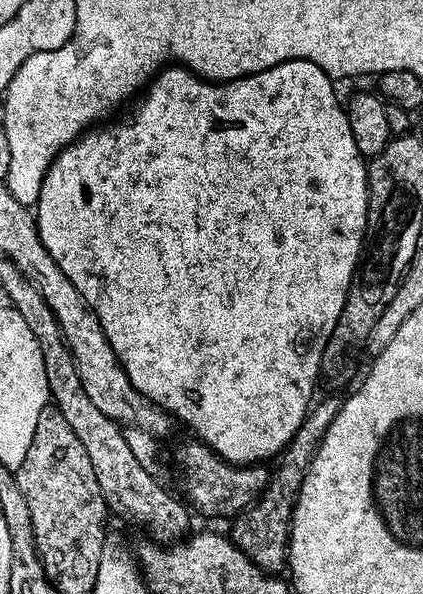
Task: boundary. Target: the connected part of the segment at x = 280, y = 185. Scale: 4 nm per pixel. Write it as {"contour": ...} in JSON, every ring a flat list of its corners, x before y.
{"contour":[[284,61,279,65,272,66,271,69,265,69,235,81,221,83,203,81,202,78,191,73,189,69,163,68,145,90,144,96,141,98,143,101,139,103,138,110,134,113,134,121,126,121,123,125,107,124,105,127,94,127,83,133,73,145,67,145,59,153,58,158,50,165,50,170,46,172,46,178,40,187,36,206,40,239,50,258,56,262,64,275,68,275,68,279,74,284,76,291,80,291,80,295,86,300,86,306,94,312,96,319,100,319,100,327,104,327,104,335,108,335,108,343,112,343,112,351,116,351,118,362,124,367,132,387,136,387,136,391,140,391,140,395,144,395,152,403,159,405,164,412,170,414,175,422,183,421,188,428,194,429,193,436,208,448,213,449,230,465,244,466,269,462,269,457,271,459,277,458,292,439,292,435,296,435,300,423,306,417,315,400,314,384,319,384,320,381,324,347,332,335,332,327,336,327,336,323,340,319,340,311,346,302,354,269,362,255,362,246,366,236,366,210,370,203,370,190,366,184,368,165,356,147,356,139,352,139,352,127,348,127,346,111,343,102,341,100,338,102,338,97,334,94,334,85,335,82,332,78,312,61]]}

